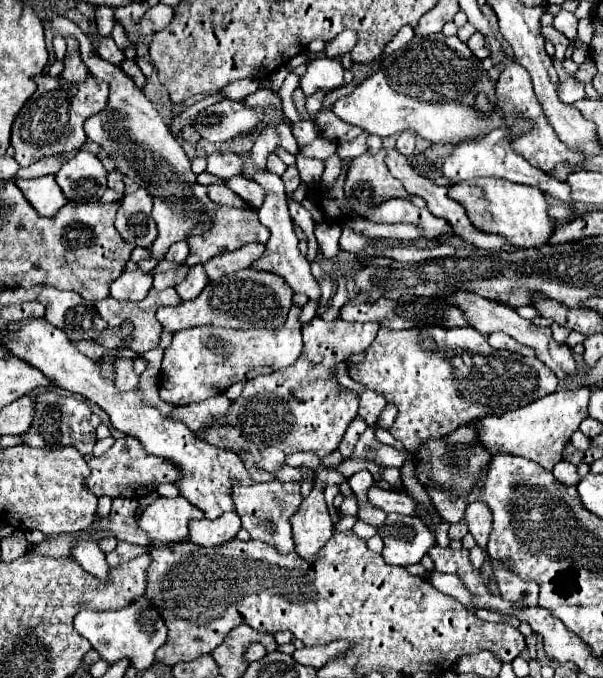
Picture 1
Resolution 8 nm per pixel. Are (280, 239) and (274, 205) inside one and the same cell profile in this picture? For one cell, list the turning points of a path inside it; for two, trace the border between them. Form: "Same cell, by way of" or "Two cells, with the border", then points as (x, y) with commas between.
Same cell, by way of (273, 222)

